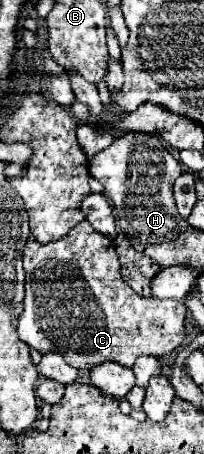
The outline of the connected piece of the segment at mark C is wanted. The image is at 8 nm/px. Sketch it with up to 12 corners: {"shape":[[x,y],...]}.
{"shape":[[79,222],[29,238],[19,338],[77,370],[185,338],[183,300],[121,280]]}

